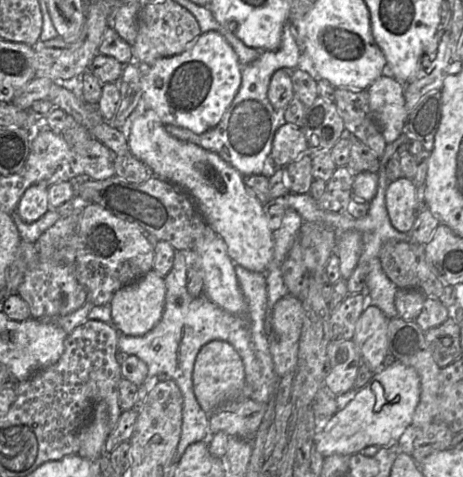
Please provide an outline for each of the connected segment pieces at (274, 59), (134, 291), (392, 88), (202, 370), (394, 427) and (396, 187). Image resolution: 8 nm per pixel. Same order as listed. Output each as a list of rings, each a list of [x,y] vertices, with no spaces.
[[[291,22],[284,25],[281,46],[275,51],[261,51],[259,57],[248,65],[242,65],[240,88],[219,124],[202,134],[175,125],[166,125],[173,137],[196,144],[217,153],[243,176],[264,175],[270,163],[273,139],[278,128],[285,122],[271,105],[267,93],[273,74],[282,68],[298,67],[301,50],[296,41],[295,27]]]
[[[152,269],[139,280],[121,288],[110,302],[111,316],[120,334],[139,337],[150,332],[160,321],[165,309],[166,284],[163,277]]]
[[[380,76],[368,88],[370,112],[387,144],[402,133],[408,116],[404,85],[391,76]]]
[[[214,340],[201,348],[193,369],[193,389],[197,402],[208,415],[245,393],[244,365],[233,346],[224,341]]]
[[[395,359],[395,362],[387,367],[383,365],[374,372],[370,382],[360,390],[351,391],[350,396],[336,396],[342,398],[340,409],[330,418],[323,421],[315,433],[314,448],[323,456],[334,454],[351,456],[360,453],[368,446],[379,447],[396,445],[412,423],[414,411],[420,400],[420,378],[417,371]]]
[[[404,177],[391,181],[385,191],[385,206],[392,226],[399,232],[409,233],[417,214],[413,181]]]

